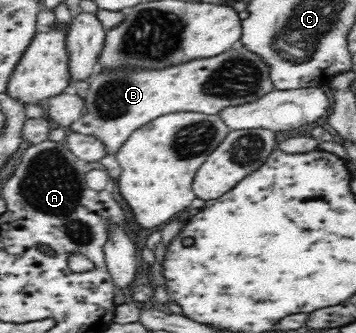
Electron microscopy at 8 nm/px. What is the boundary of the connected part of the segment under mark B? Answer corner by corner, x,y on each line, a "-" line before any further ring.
240,43
215,57
164,68
109,68
88,81
89,89
84,99
85,114
71,125
71,129
78,134
96,137
104,143
107,155
99,162
110,177
116,179
121,174
116,151
134,131
152,119
174,111
199,111
212,115
227,107
255,102
276,90
271,77
272,70
268,62

